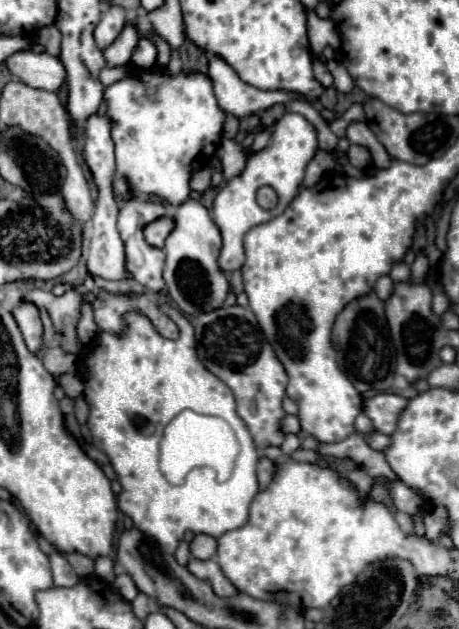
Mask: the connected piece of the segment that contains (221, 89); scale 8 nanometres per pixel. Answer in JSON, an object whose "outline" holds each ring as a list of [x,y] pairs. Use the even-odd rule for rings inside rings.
{"outline":[[[210,53],[208,57],[208,75],[214,83],[214,93],[216,93],[216,99],[220,103],[220,107],[226,111],[226,113],[232,113],[236,117],[244,117],[244,115],[250,115],[250,113],[258,113],[258,111],[264,111],[276,103],[290,103],[294,99],[300,99],[304,101],[306,97],[300,95],[300,93],[294,93],[294,91],[284,91],[284,89],[278,89],[278,91],[262,91],[262,89],[256,89],[248,83],[244,83],[236,71],[218,55]]]}

